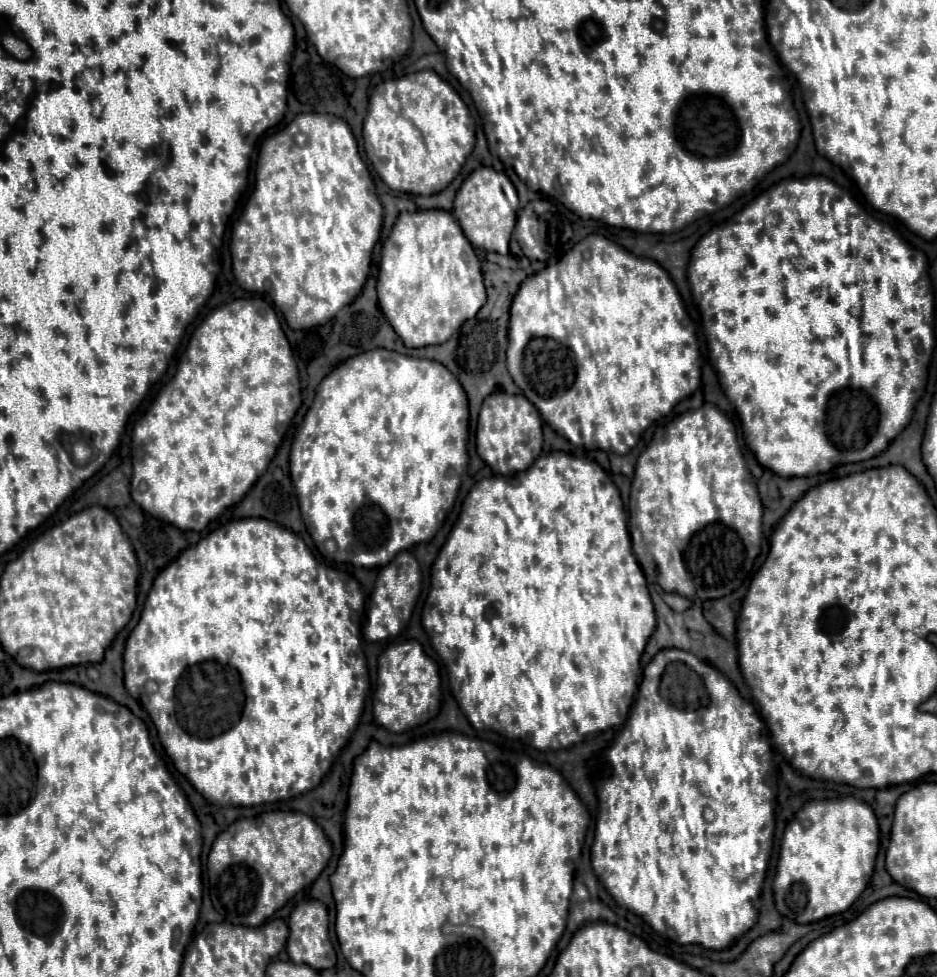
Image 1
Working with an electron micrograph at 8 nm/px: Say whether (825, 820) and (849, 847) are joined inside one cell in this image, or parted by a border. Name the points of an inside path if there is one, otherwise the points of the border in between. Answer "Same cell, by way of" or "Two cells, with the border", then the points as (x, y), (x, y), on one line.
Same cell, by way of (836, 841), (845, 843)

